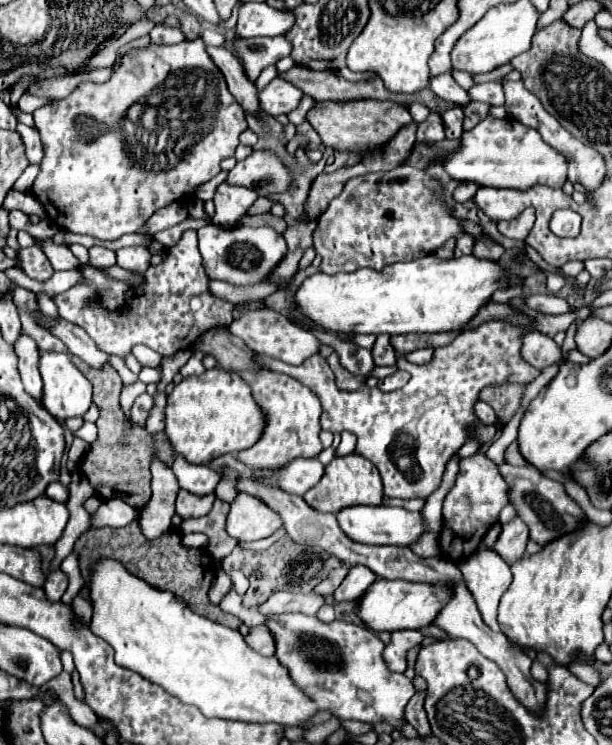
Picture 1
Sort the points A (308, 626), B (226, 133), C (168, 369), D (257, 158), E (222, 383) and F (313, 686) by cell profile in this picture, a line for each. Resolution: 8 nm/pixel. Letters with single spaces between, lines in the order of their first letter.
A F
B
C
D
E

